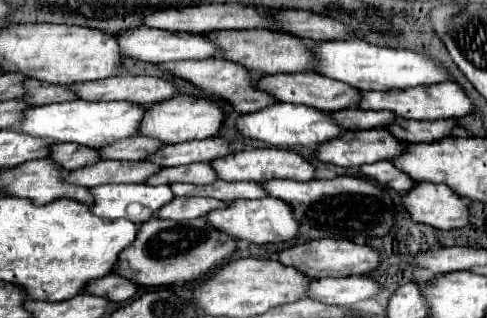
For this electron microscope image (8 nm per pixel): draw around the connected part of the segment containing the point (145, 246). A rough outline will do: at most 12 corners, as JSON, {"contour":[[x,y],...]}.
{"contour":[[205,218],[149,220],[115,272],[195,282],[239,250]]}

